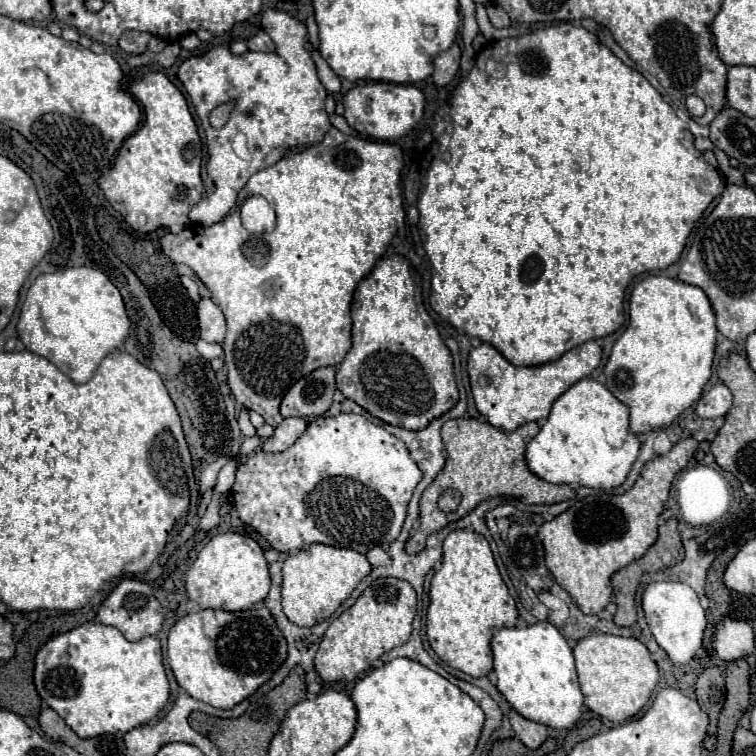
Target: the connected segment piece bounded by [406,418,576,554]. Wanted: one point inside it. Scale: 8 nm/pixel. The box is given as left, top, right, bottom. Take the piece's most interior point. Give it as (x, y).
(481, 461)

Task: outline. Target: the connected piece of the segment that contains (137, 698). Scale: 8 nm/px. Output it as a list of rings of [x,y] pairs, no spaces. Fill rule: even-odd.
[[[100,622],[82,624],[66,634],[60,634],[48,640],[36,658],[44,658],[44,670],[38,670],[34,676],[36,690],[40,698],[58,712],[58,716],[80,736],[94,738],[102,734],[130,732],[132,728],[152,720],[168,702],[170,686],[166,672],[162,670],[162,650],[156,636],[146,636],[138,642],[126,640],[114,626]]]

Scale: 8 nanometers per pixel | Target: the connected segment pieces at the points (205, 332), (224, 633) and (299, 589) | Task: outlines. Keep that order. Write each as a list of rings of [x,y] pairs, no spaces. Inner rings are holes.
[[[202,298],[198,302],[198,320],[200,320],[200,336],[206,342],[216,342],[216,344],[224,342],[226,320],[222,310],[210,298]]]
[[[266,606],[240,612],[200,610],[178,620],[168,634],[168,662],[176,682],[200,702],[230,710],[254,694],[288,658],[286,638]]]
[[[312,544],[308,550],[288,556],[282,566],[282,608],[290,622],[296,626],[314,626],[334,614],[334,610],[352,594],[352,590],[372,570],[364,554],[348,548],[332,548],[324,544]]]

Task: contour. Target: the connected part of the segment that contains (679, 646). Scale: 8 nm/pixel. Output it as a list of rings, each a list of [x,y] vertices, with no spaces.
[[[652,582],[644,590],[642,608],[646,612],[646,622],[652,630],[652,636],[668,652],[670,660],[674,664],[688,664],[702,648],[704,630],[708,624],[696,592],[682,582]]]

